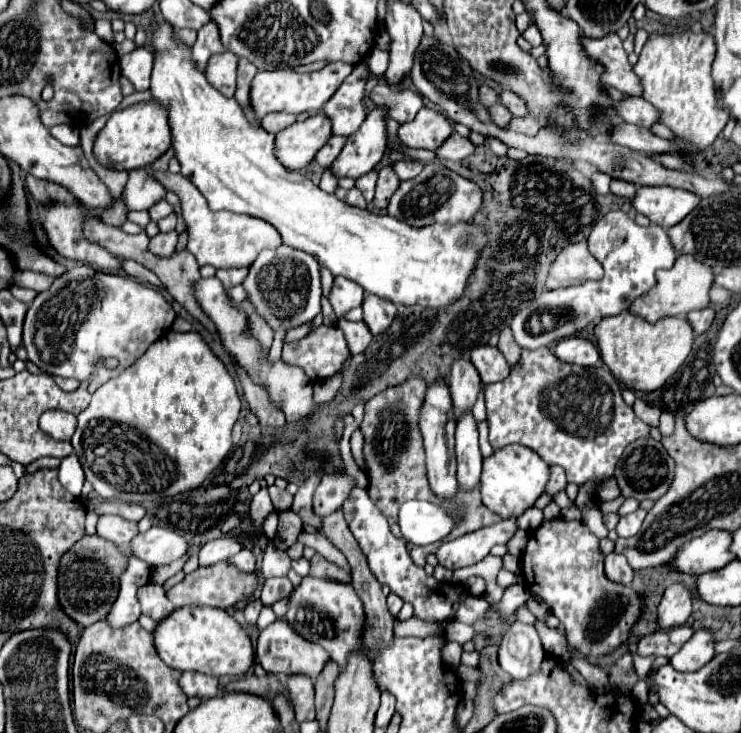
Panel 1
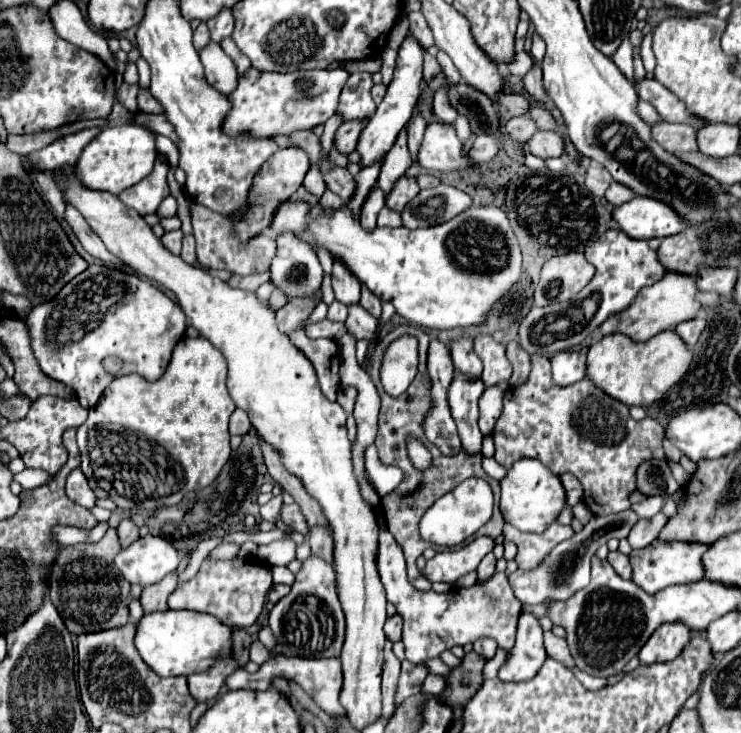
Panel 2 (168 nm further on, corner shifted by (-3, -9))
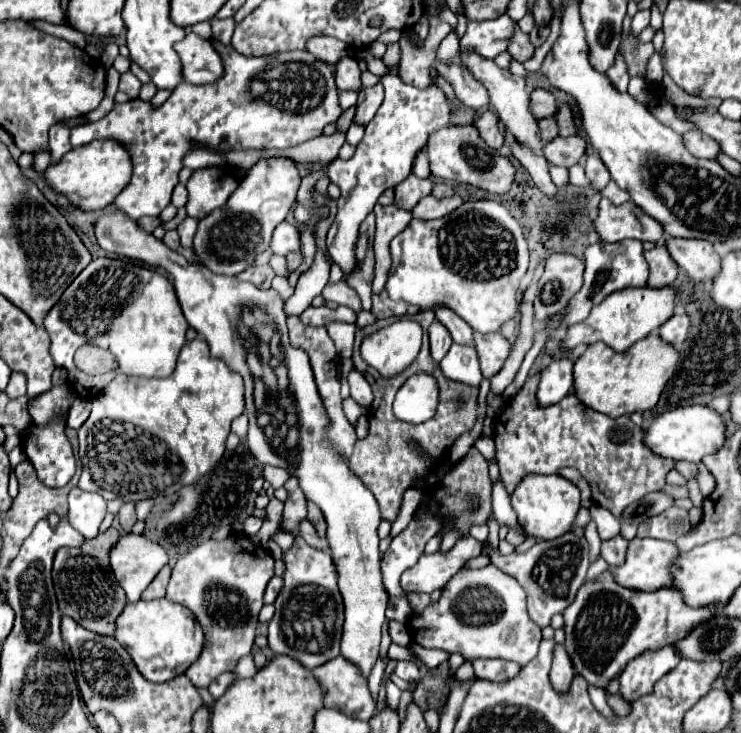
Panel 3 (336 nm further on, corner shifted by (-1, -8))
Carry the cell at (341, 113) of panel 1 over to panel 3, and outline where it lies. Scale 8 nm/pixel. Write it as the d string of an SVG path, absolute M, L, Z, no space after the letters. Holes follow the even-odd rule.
M352 56L340 58L336 64L336 86L338 90L360 90L360 68Z

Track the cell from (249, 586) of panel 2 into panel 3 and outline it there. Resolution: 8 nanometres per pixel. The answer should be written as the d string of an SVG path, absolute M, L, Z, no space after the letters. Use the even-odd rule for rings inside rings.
M232 534L224 540L206 540L178 558L166 598L190 608L204 628L206 642L202 656L186 672L196 688L208 688L214 678L234 670L238 660L250 654L258 626L258 612L264 604L262 596L272 576L274 558L262 546L252 544L240 534Z

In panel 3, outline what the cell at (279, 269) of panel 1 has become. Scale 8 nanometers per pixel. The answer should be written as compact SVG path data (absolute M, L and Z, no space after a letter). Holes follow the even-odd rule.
M282 222L282 224L274 230L270 248L272 248L272 252L282 254L282 256L286 256L288 252L300 250L300 236L298 236L296 226L290 224L290 222Z

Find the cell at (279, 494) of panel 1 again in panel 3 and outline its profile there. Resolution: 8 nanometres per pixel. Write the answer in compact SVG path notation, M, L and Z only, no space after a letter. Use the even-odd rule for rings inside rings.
M304 520L304 522L300 524L300 536L302 536L310 546L314 546L314 548L320 548L320 550L326 550L326 548L328 548L328 540L326 540L326 538L320 538L318 532L316 532L316 528L314 528L308 520Z

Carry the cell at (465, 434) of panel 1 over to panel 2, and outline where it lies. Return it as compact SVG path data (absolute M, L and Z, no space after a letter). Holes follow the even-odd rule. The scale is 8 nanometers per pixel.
M454 373L454 381L448 389L452 417L458 425L462 449L468 455L482 453L482 433L478 429L478 399L482 391L482 381L470 381L462 373Z

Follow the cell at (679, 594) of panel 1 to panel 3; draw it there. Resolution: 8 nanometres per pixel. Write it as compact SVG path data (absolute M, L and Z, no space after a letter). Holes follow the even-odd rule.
M664 646L664 648L656 650L656 652L646 652L646 654L634 658L624 668L624 672L620 674L620 690L618 690L618 694L628 704L632 704L634 700L650 694L656 680L660 680L672 668L676 668L678 662L680 662L680 658L676 656L674 646Z

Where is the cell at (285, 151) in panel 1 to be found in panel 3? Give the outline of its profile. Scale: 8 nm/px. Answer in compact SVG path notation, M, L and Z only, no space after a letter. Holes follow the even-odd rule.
M268 158L254 164L224 208L212 210L200 220L194 238L194 256L214 274L236 276L250 268L260 252L270 246L274 228L288 216L296 202L300 174L290 158Z

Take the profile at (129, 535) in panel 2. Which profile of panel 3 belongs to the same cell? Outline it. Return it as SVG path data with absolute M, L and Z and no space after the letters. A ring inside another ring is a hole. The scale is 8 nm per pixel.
M122 504L120 512L118 512L118 520L120 520L122 528L124 528L126 532L130 532L130 530L132 530L132 526L134 526L134 522L136 522L134 504Z

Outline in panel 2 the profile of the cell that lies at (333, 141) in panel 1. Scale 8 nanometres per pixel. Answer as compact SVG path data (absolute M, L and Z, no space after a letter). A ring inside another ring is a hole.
M348 121L346 125L340 125L334 135L334 147L340 153L350 155L356 149L356 141L358 141L362 127L364 127L364 123L358 123L358 121Z

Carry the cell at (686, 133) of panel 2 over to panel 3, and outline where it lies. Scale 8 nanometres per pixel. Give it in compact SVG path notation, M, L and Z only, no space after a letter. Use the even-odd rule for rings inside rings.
M692 130L684 134L686 148L696 156L696 158L706 158L706 160L716 160L716 156L722 152L720 144L712 140L710 136L704 136L700 130Z

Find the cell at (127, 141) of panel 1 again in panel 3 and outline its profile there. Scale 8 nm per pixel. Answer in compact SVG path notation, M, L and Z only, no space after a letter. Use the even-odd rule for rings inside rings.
M96 140L86 146L72 148L68 156L60 158L58 162L52 162L44 170L46 184L54 192L66 196L74 208L84 212L104 210L106 206L110 206L114 198L120 194L120 190L128 184L130 176L132 176L130 154L112 140Z

